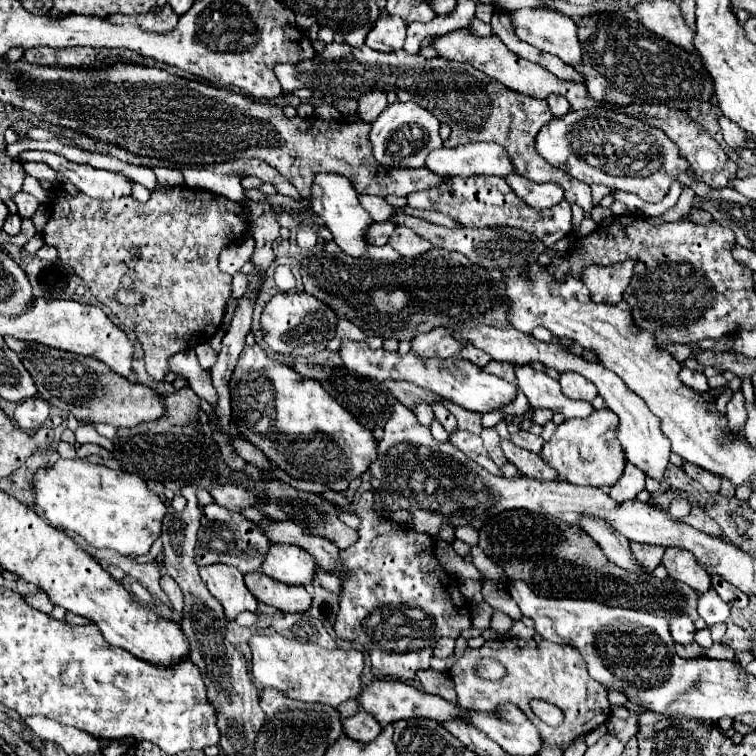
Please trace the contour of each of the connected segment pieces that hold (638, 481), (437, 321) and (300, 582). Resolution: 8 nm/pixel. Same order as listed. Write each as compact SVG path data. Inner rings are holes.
M627 464L621 478L617 480L617 484L611 488L611 496L615 502L625 502L625 500L633 500L641 490L645 488L645 474L633 466L633 464Z
M431 248L427 254L417 258L391 260L369 260L369 258L349 258L347 254L329 254L325 250L307 256L301 262L301 276L305 292L325 302L341 320L349 320L359 326L367 336L411 340L421 332L429 332L437 326L451 330L469 330L475 326L495 326L511 328L509 322L509 298L507 284L495 270L489 272L473 262L469 262L459 252L449 252L443 248Z
M273 544L273 550L269 550L269 558L265 558L261 570L283 584L307 588L313 584L315 564L317 560L297 546Z

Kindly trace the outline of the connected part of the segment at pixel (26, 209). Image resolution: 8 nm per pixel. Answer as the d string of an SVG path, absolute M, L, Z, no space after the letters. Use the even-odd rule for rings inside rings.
M17 192L15 196L13 196L13 200L15 200L15 204L17 204L17 210L19 210L19 218L31 218L35 212L37 212L37 208L39 208L39 200L37 198L33 198L31 194L25 194L25 192Z

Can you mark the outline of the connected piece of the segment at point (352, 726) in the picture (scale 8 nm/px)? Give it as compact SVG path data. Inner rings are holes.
M361 710L351 718L343 718L343 730L349 738L355 738L367 744L367 742L373 742L381 734L383 726L369 712Z

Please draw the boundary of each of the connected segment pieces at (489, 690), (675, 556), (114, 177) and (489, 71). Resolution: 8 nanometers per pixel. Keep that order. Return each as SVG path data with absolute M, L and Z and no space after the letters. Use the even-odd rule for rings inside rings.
M495 638L485 642L481 648L471 650L467 648L465 654L453 664L449 670L457 692L458 704L478 712L496 712L497 706L510 702L519 707L529 720L538 728L544 745L560 747L567 750L567 746L579 738L589 734L599 724L605 724L611 714L611 704L607 700L607 690L595 682L589 672L583 656L577 648L555 644L555 642L535 642L533 638L521 640L521 638ZM483 658L495 658L505 666L505 676L499 680L485 680L477 676L477 666ZM543 698L557 708L563 710L565 720L559 728L553 728L541 722L529 708L529 700Z
M667 548L663 556L663 566L667 568L669 576L677 582L683 582L697 590L699 594L711 588L711 576L703 566L697 564L695 556L681 548Z
M25 150L17 158L25 160L25 162L43 162L43 164L51 166L65 180L75 184L79 192L83 192L83 194L87 194L95 200L111 200L111 198L117 198L117 196L129 196L131 194L129 182L115 172L97 170L89 164L69 162L67 158L51 154L51 152Z
M459 28L459 30L453 30L453 32L445 34L445 36L433 38L433 48L437 50L437 54L441 58L457 60L457 62L469 62L471 66L475 66L477 70L485 72L489 78L493 78L495 82L501 82L503 86L507 86L511 90L527 92L527 94L531 94L535 98L547 98L547 94L551 94L551 92L563 94L569 100L569 104L571 104L573 110L597 106L597 102L593 102L593 98L589 98L585 86L559 80L557 76L553 76L545 68L541 68L541 66L537 66L537 64L533 64L533 62L517 56L515 52L511 52L497 36L481 38L481 36L475 36L469 28Z

